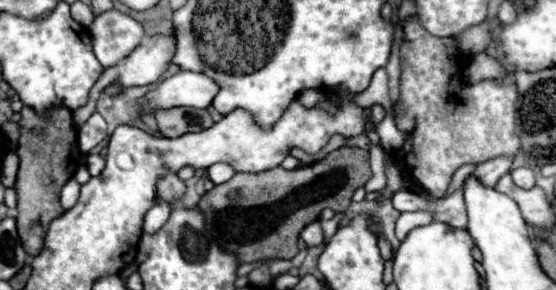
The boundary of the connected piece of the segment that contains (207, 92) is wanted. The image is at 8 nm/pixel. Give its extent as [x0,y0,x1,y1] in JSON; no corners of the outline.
[140,71,220,111]

